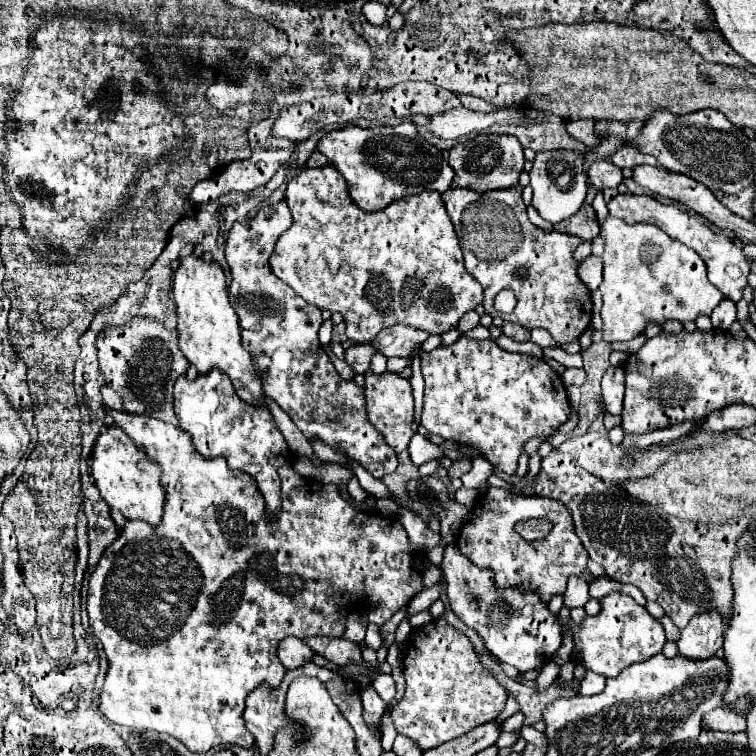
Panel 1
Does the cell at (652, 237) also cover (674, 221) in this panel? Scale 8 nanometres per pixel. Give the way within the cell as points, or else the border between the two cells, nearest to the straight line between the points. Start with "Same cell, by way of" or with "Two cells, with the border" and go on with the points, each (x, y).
Two cells, with the border (618, 218), (629, 224), (654, 224), (661, 230), (664, 230), (673, 240), (682, 242), (686, 247), (697, 252), (697, 254)

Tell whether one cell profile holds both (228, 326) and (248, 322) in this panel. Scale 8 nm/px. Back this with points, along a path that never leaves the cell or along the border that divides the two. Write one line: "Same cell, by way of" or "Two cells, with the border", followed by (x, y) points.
Two cells, with the border (228, 287), (228, 297), (231, 301), (231, 306), (233, 306), (239, 317), (243, 348), (251, 355), (256, 371), (258, 371), (261, 377), (266, 399)

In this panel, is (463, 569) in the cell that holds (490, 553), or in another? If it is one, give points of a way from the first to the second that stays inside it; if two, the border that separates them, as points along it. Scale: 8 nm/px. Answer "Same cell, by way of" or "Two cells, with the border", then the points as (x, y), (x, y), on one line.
Two cells, with the border (456, 543), (461, 552), (475, 566), (490, 568), (494, 572), (494, 581), (498, 587), (522, 586), (537, 592), (543, 599), (543, 602), (547, 603)

